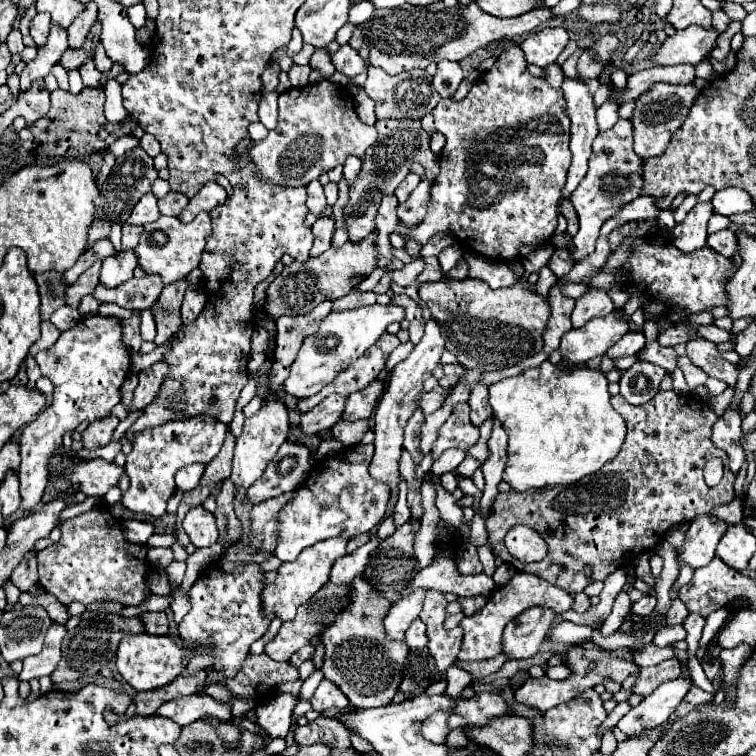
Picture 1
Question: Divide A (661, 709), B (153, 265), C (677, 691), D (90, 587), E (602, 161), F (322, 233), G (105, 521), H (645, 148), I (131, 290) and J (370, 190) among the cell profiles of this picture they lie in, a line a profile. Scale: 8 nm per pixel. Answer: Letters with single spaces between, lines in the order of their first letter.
A C
B
D G
E
F
H
I
J

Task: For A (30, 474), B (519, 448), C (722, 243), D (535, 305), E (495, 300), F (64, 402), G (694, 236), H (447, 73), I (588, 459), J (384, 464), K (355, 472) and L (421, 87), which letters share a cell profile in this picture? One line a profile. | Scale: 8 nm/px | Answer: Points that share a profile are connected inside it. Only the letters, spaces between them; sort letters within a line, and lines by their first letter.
A F
B I
C
D E
G
H
J
K
L

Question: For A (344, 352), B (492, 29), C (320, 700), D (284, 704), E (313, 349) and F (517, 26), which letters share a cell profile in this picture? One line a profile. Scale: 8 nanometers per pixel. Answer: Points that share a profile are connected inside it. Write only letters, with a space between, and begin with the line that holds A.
A E
B F
C
D

